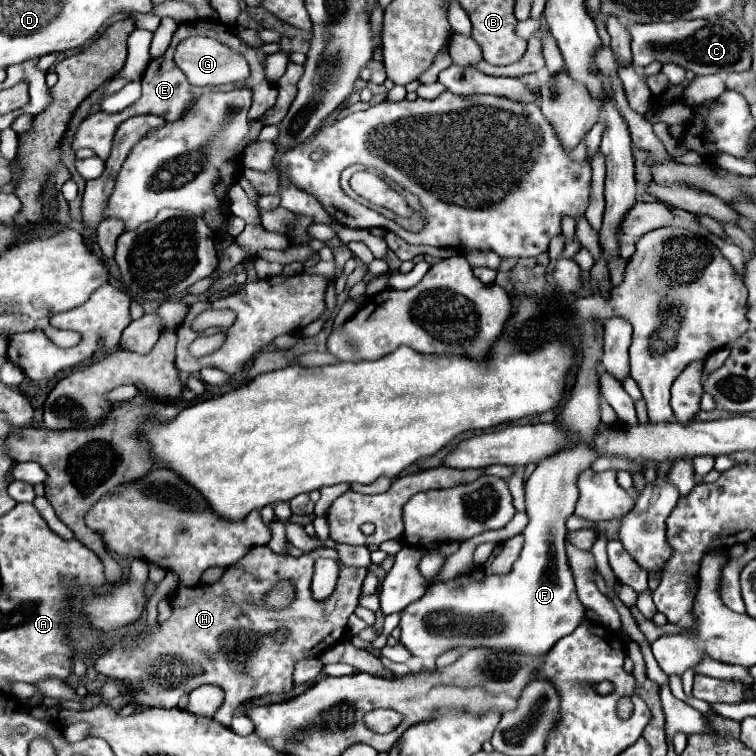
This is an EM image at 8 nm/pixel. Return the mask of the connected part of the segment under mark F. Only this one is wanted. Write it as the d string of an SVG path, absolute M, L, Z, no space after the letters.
M590 320L590 328L582 332L582 352L584 352L584 362L580 364L578 378L574 382L574 388L564 404L564 408L558 414L558 422L562 426L568 426L568 430L576 430L576 436L580 438L576 446L570 446L568 450L560 450L560 454L554 454L552 458L544 458L532 472L532 476L526 482L526 512L530 516L530 522L524 530L524 548L520 558L516 560L512 572L508 576L486 576L484 582L472 582L470 574L446 580L446 582L432 582L426 588L426 594L412 602L408 608L402 612L400 628L402 628L402 638L400 642L418 658L422 658L424 668L432 670L436 658L456 646L488 646L494 650L516 650L532 656L542 656L546 654L554 642L558 642L562 636L568 636L584 618L584 606L580 604L576 596L576 586L574 586L574 576L568 564L566 548L564 548L564 536L566 536L566 518L574 512L576 498L578 498L578 486L576 478L580 472L590 468L590 464L598 458L594 448L590 446L598 424L600 424L600 392L598 392L598 376L596 376L596 366L598 358L602 354L602 338L600 334L596 336L596 328Z

